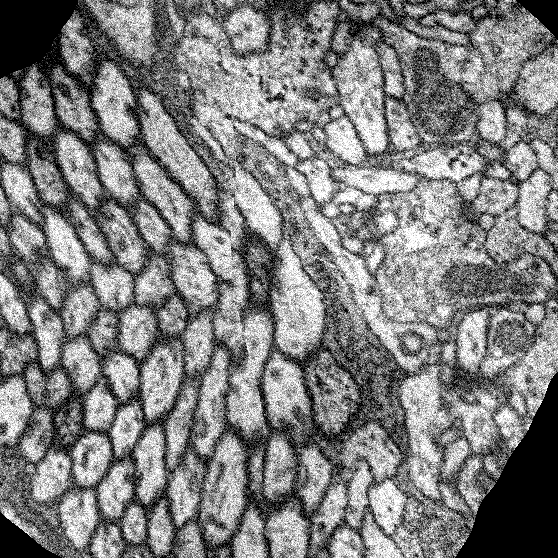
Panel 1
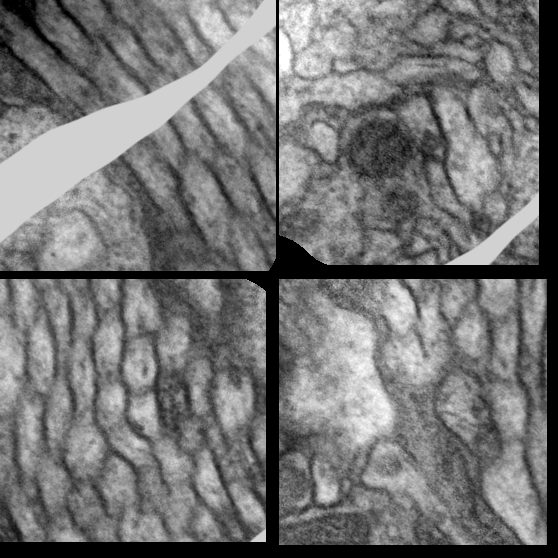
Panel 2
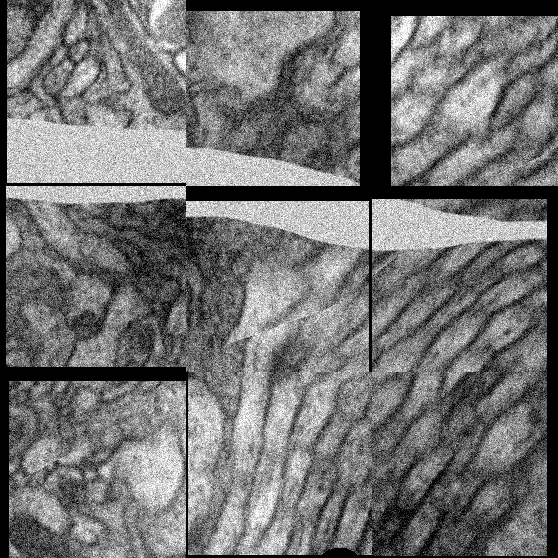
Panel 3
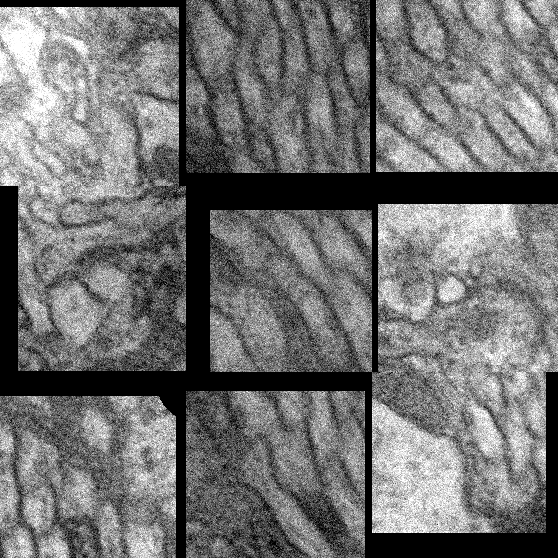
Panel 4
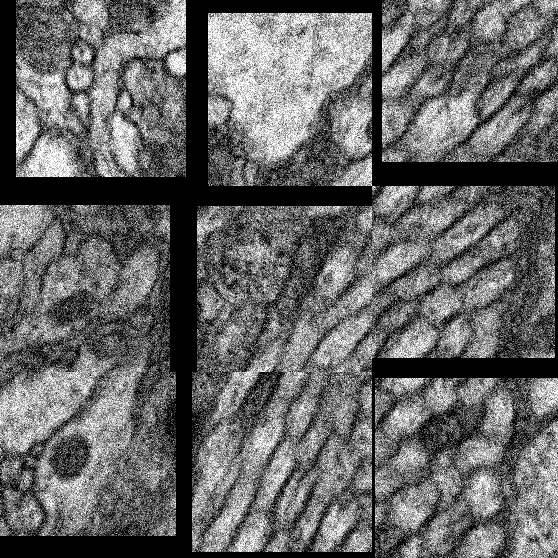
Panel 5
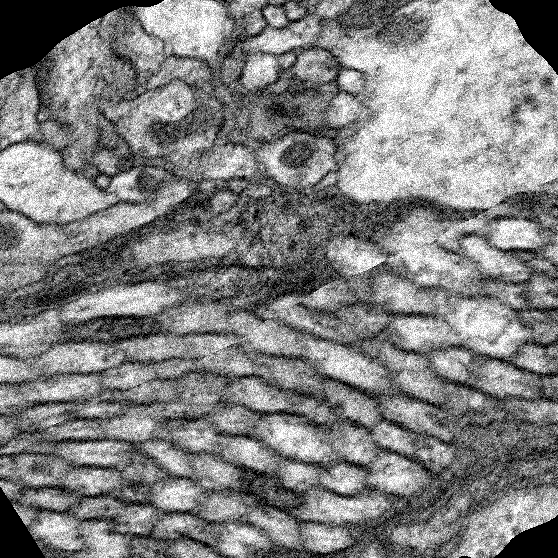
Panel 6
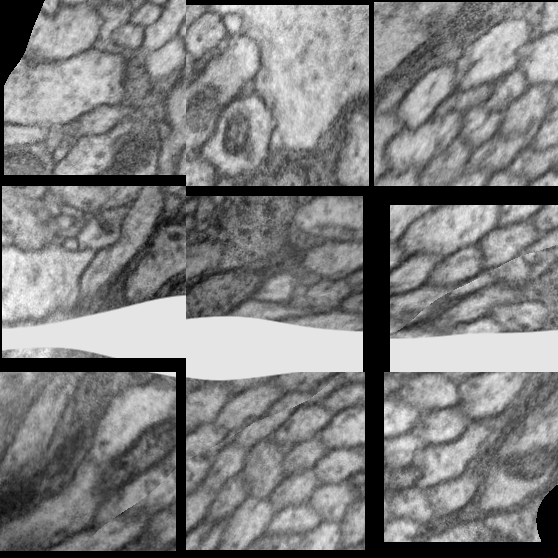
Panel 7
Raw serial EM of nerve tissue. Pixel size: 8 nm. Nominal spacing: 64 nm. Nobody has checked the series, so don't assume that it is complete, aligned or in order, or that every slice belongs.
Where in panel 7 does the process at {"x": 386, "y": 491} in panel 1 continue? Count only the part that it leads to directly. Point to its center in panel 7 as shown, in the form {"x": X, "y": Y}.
{"x": 418, "y": 105}

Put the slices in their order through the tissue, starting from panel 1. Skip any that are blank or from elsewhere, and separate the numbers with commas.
1, 2, 3, 4, 5, 6, 7

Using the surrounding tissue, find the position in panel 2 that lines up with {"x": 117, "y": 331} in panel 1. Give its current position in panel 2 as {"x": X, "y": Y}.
{"x": 134, "y": 477}

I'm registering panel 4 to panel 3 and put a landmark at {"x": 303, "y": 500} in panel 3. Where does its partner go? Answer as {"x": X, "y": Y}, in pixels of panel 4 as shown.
{"x": 471, "y": 145}

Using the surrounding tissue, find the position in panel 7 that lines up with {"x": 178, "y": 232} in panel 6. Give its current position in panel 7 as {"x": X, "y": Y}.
{"x": 164, "y": 252}

